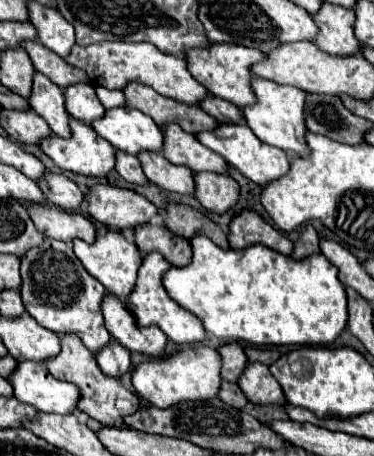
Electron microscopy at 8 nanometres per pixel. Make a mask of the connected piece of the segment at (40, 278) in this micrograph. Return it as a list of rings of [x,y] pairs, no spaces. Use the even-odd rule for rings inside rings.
[[[44,239],[40,247],[30,249],[30,253],[26,253],[26,257],[22,257],[20,261],[24,281],[20,295],[26,311],[40,325],[58,335],[78,335],[92,353],[98,353],[98,349],[104,349],[112,341],[102,317],[102,299],[106,295],[106,289],[82,267],[70,243]]]

